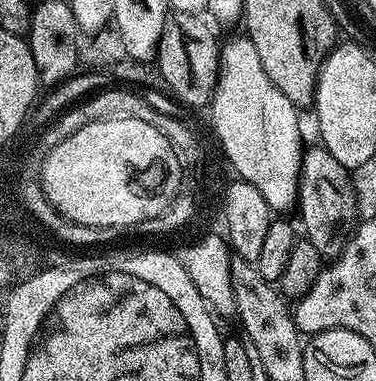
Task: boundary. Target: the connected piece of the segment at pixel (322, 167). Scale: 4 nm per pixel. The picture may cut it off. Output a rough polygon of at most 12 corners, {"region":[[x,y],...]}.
{"region":[[322,146],[304,153],[304,237],[338,257],[359,218],[350,171]]}

